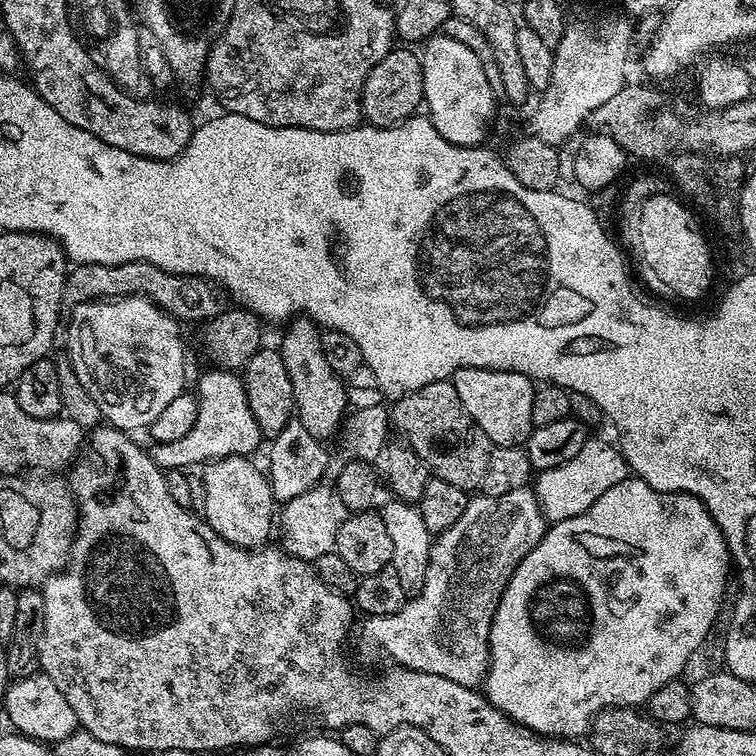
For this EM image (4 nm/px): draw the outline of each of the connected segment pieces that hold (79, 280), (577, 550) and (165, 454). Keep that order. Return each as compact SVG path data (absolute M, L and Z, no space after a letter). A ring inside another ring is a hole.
M145 260L122 262L114 266L77 264L64 278L65 305L77 306L101 300L118 300L121 296L145 296L147 300L153 300L162 311L185 325L203 325L205 320L211 320L220 313L222 303L220 304L219 295L221 296L221 293L212 281L205 280L203 276L182 276L179 272L167 272Z
M629 478L610 486L610 490L606 490L606 494L602 494L602 498L595 500L582 514L555 521L545 531L544 537L538 544L530 550L530 554L526 554L526 558L518 562L492 619L488 639L488 675L482 681L482 691L488 701L502 714L510 717L515 724L549 738L583 737L587 733L592 717L597 716L602 709L647 705L648 699L659 688L681 675L680 671L687 666L688 659L705 643L701 636L676 636L676 632L672 632L676 624L668 624L668 620L664 620L668 612L640 612L640 584L624 584L624 536L628 536L628 544L632 544L632 504L636 504L632 496L636 496L636 492L644 492L644 496L648 496L650 489L652 488L649 484L639 478ZM660 624L668 624L668 632L656 632Z
M213 367L200 380L198 391L198 418L186 434L186 438L178 438L169 444L156 444L151 449L152 461L161 470L188 470L191 464L203 466L209 461L224 459L227 456L240 455L251 457L259 446L262 433L254 414L250 410L250 402L246 398L243 379L235 371Z

